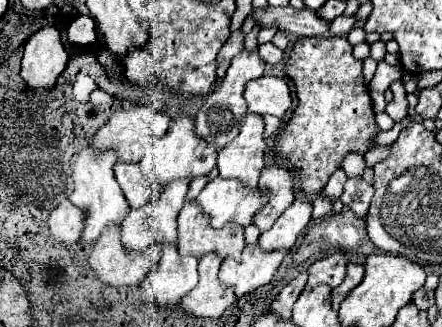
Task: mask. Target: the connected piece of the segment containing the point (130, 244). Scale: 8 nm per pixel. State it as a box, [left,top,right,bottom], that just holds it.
[121,180,191,252]

